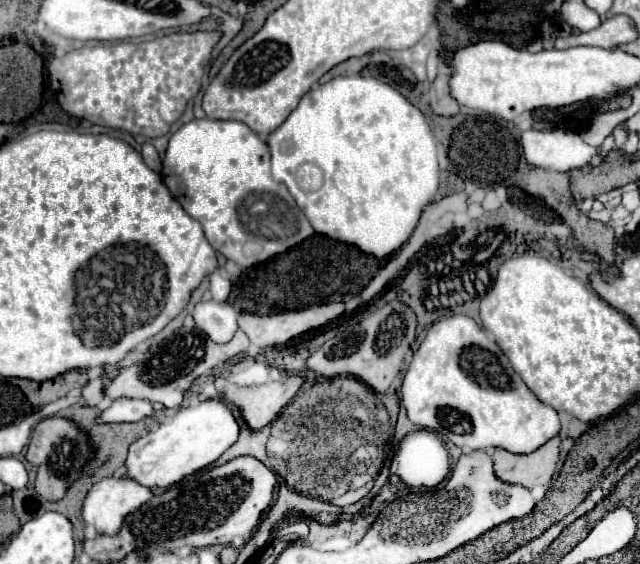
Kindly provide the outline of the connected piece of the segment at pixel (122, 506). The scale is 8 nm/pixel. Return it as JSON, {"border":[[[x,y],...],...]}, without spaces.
{"border":[[[126,474],[108,476],[108,478],[102,478],[100,482],[96,482],[90,488],[90,492],[84,500],[82,516],[84,516],[84,522],[88,526],[94,526],[98,534],[118,534],[124,518],[132,510],[138,510],[138,506],[142,506],[150,498],[152,498],[152,490],[146,488],[146,486],[138,486],[138,482],[134,482],[130,476],[126,476]]]}

